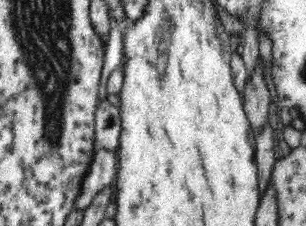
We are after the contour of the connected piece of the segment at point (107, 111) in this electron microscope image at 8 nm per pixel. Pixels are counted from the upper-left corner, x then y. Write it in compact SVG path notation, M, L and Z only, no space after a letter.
M99 102L95 114L94 140L97 147L115 151L120 139L121 119L115 105Z

